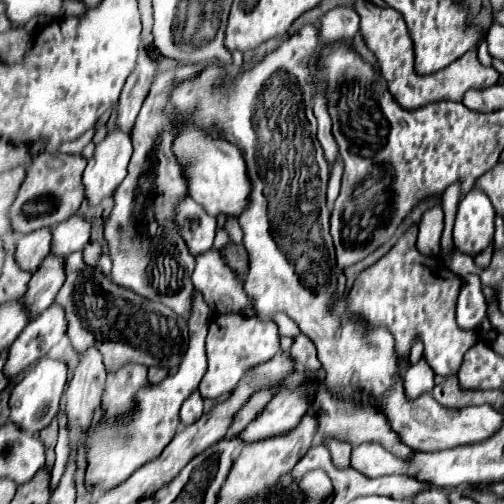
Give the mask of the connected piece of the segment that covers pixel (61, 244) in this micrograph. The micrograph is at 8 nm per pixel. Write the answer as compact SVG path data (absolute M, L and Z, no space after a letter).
M72 215L52 229L52 253L60 257L70 255L72 251L84 249L88 239L90 239L90 223L78 215Z

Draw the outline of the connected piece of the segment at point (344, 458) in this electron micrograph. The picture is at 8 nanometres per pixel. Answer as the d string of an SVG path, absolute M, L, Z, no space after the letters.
M322 437L320 441L328 447L336 467L350 467L350 451L352 451L350 443L344 443L344 441L338 441L332 437Z

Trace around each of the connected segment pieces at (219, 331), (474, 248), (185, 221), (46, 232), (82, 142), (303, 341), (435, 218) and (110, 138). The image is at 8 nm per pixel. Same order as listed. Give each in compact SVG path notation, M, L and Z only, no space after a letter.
M218 315L212 319L208 327L208 337L206 337L208 371L202 379L202 387L212 395L230 393L238 385L248 367L264 363L278 353L282 353L282 347L276 323L266 323L256 317L244 317L244 315Z
M470 191L458 207L454 223L456 251L476 257L494 241L496 211L482 191Z
M184 195L176 203L174 223L180 231L180 237L186 241L192 255L198 255L212 247L216 235L216 219L208 215L200 203L196 203L190 195Z
M44 227L18 239L14 259L20 265L20 269L34 273L36 267L40 267L40 263L48 257L48 253L50 253L50 229Z
M96 125L94 127L90 128L86 133L84 133L82 136L80 136L78 139L64 143L62 145L62 149L60 149L60 152L62 153L69 153L69 154L80 154L83 150L83 148L92 141L92 138L96 132Z
M304 333L294 339L294 345L290 349L290 357L292 357L294 365L302 371L318 373L322 369L322 363L318 361L318 355L316 355L316 345Z
M434 205L424 211L418 231L418 249L424 255L438 255L440 233L444 227L444 211L440 205Z
M114 129L106 135L106 139L96 145L94 157L88 161L82 183L84 197L88 205L96 207L104 199L112 197L122 179L126 177L126 165L132 155L130 135Z

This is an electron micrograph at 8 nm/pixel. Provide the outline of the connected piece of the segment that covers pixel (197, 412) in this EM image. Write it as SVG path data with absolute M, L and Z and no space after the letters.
M194 391L194 393L182 403L180 419L182 419L184 425L192 425L192 423L196 423L196 421L202 417L202 411L204 411L204 399L202 399L200 391Z

